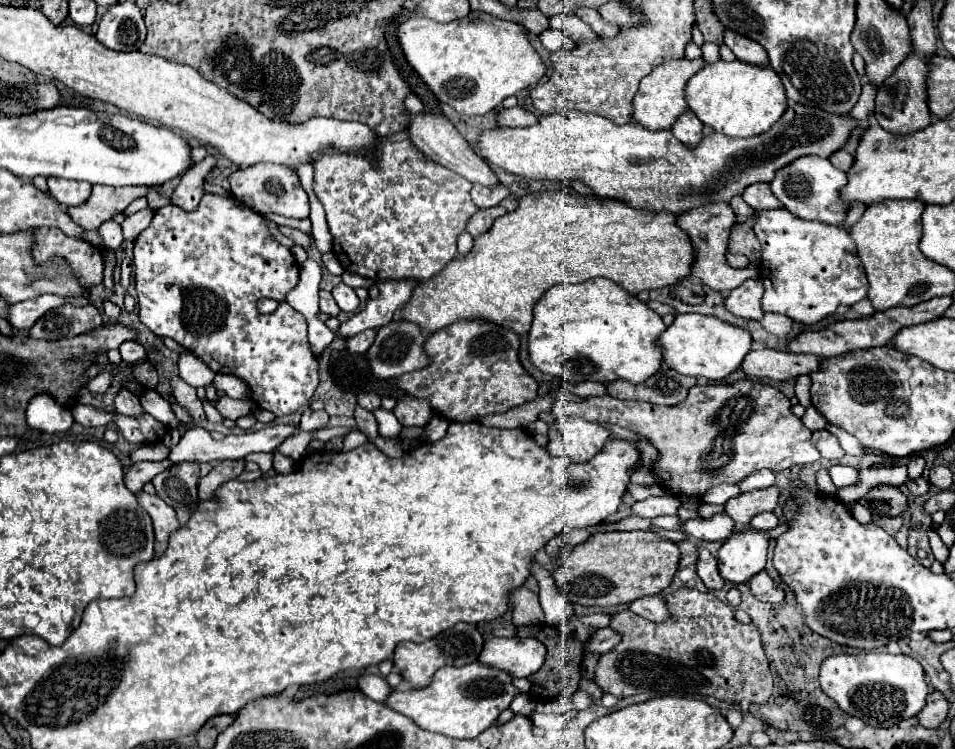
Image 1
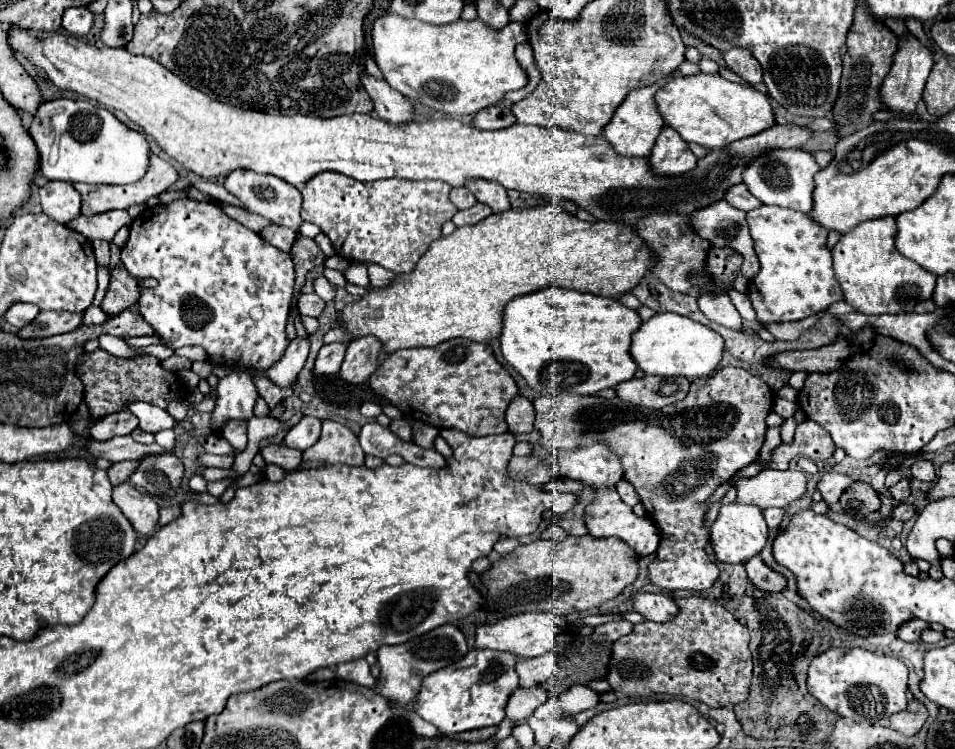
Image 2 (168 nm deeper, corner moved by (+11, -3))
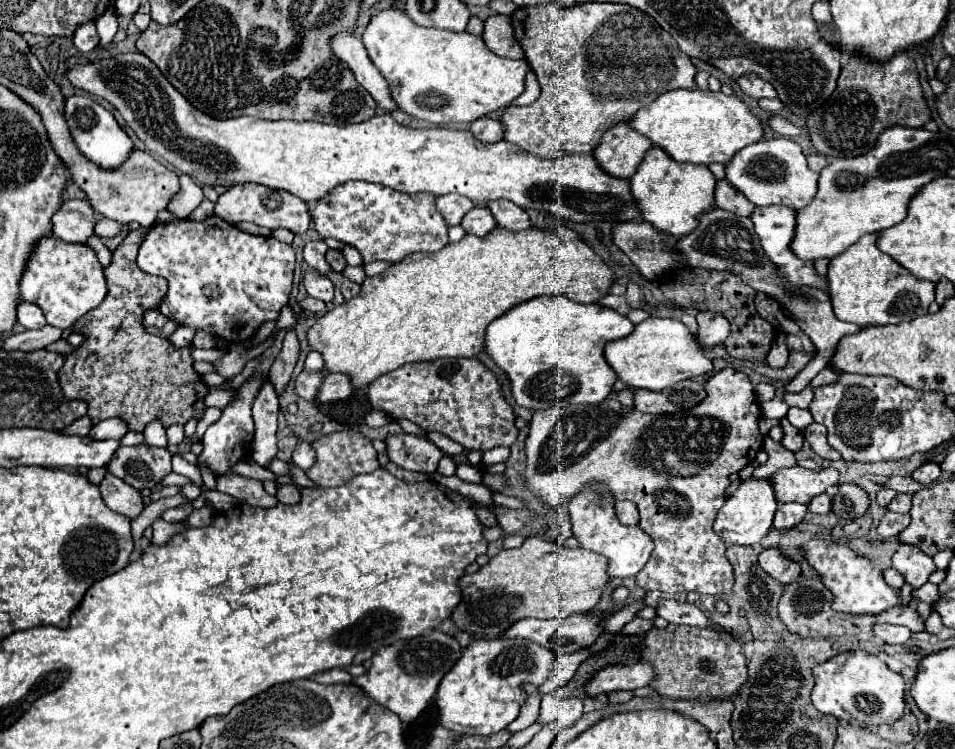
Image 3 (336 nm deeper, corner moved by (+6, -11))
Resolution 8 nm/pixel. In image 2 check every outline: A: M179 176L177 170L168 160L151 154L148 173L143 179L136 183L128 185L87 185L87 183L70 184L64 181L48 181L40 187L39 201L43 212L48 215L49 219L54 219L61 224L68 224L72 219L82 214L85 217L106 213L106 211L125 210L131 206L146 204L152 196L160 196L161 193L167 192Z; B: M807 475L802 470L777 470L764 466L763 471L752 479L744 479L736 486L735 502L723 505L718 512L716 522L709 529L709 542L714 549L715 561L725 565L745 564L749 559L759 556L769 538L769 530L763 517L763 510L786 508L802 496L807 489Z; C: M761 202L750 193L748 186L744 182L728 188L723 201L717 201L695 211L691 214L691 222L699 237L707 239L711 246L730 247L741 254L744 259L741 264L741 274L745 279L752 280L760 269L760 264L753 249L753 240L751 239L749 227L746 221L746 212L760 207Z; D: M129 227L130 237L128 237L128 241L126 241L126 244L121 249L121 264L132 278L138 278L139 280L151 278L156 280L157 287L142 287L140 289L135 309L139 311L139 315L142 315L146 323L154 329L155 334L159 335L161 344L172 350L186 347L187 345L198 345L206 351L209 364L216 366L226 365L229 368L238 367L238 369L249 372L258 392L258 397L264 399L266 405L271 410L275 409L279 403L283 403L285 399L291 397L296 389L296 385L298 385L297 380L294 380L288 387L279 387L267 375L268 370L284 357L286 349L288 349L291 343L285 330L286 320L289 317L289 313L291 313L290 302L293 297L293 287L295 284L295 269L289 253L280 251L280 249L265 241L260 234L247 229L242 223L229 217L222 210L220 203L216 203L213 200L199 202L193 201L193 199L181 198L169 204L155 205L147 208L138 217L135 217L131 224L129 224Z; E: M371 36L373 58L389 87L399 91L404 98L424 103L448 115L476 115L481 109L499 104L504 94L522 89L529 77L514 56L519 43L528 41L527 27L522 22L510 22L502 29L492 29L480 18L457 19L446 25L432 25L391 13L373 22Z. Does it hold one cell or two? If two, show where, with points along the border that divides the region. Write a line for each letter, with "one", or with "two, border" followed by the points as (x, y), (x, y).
A: two, border (73, 184), (72, 186), (80, 196), (81, 213)
B: two, border (735, 502), (754, 504), (762, 510)
C: two, border (724, 200), (735, 207), (745, 212)
D: one
E: one

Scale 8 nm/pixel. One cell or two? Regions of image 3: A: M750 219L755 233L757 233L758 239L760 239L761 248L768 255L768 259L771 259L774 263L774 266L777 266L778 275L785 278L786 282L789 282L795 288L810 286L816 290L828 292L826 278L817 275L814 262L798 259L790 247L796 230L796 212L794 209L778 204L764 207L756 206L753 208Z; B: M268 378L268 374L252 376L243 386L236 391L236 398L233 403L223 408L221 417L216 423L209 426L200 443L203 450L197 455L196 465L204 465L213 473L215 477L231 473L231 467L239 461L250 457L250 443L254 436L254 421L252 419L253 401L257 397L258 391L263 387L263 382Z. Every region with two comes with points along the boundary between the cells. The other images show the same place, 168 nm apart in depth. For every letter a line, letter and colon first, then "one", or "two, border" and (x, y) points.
A: one
B: one

